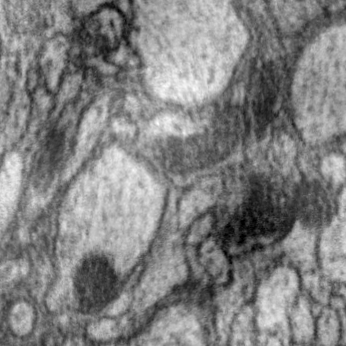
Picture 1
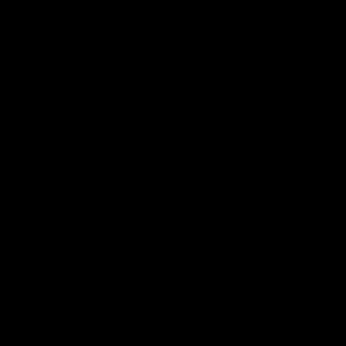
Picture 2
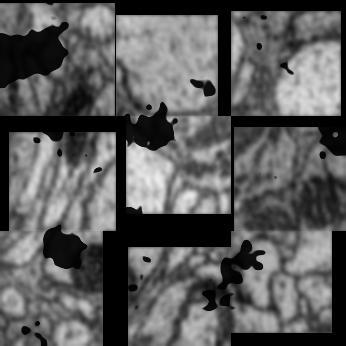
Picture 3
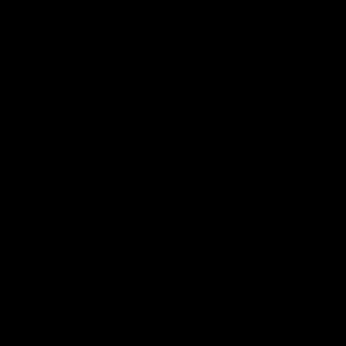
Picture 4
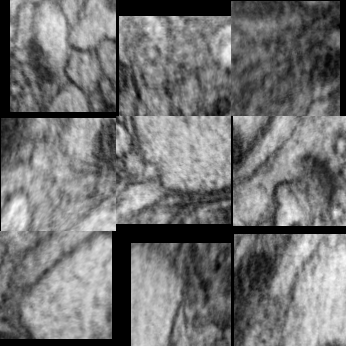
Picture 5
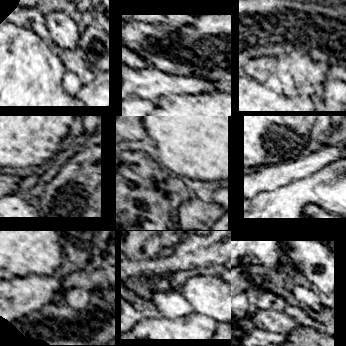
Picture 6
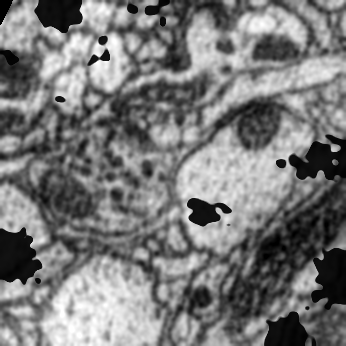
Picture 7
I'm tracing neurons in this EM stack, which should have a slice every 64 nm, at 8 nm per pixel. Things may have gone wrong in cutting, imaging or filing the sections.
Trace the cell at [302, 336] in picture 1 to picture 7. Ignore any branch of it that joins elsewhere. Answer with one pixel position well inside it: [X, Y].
[95, 14]

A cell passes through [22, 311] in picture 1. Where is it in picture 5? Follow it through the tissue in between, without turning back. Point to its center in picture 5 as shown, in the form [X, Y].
[13, 222]

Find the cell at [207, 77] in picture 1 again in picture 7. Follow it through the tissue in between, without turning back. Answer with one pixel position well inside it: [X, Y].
[101, 328]

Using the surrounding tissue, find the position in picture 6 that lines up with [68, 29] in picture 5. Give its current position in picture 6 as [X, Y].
[201, 315]

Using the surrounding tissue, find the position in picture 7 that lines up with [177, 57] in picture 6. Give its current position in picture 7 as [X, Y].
[266, 266]

